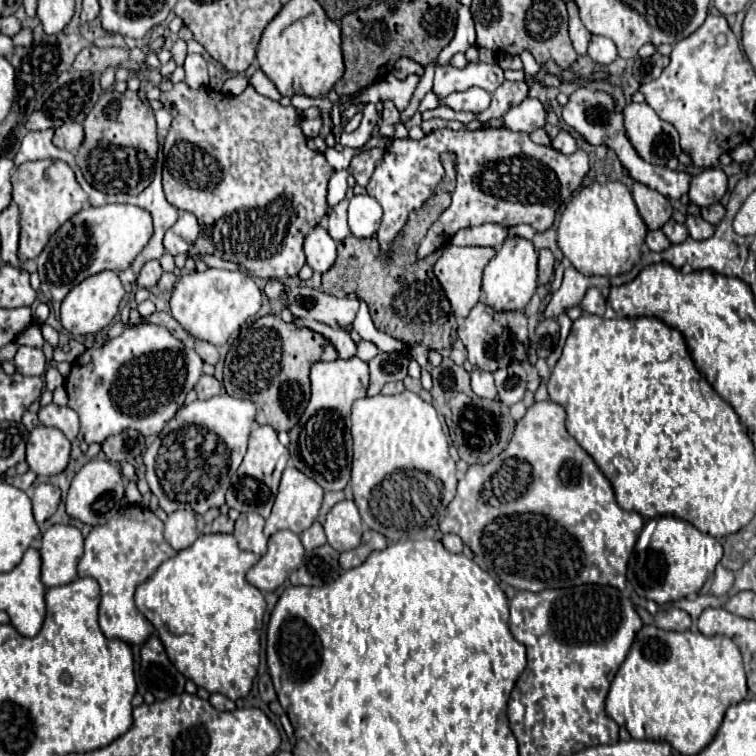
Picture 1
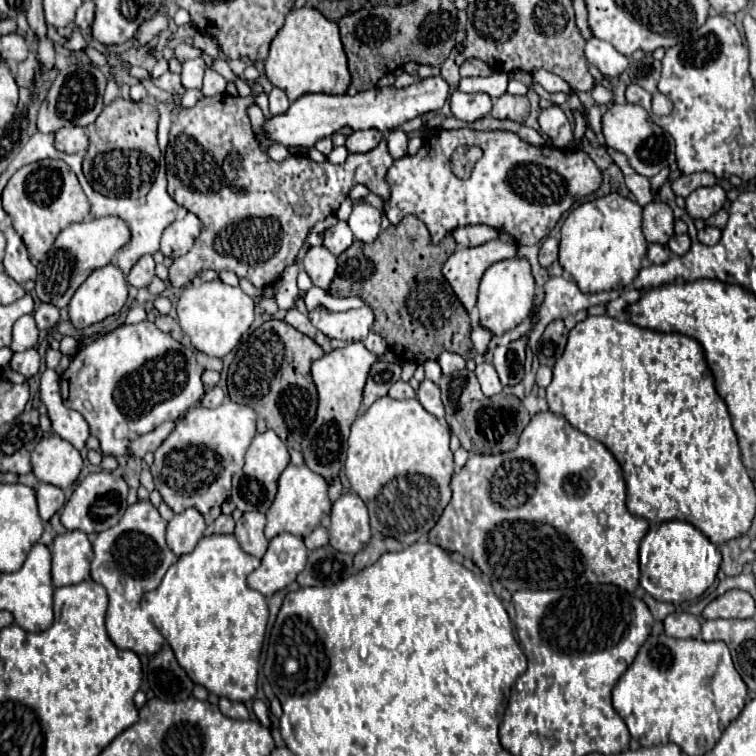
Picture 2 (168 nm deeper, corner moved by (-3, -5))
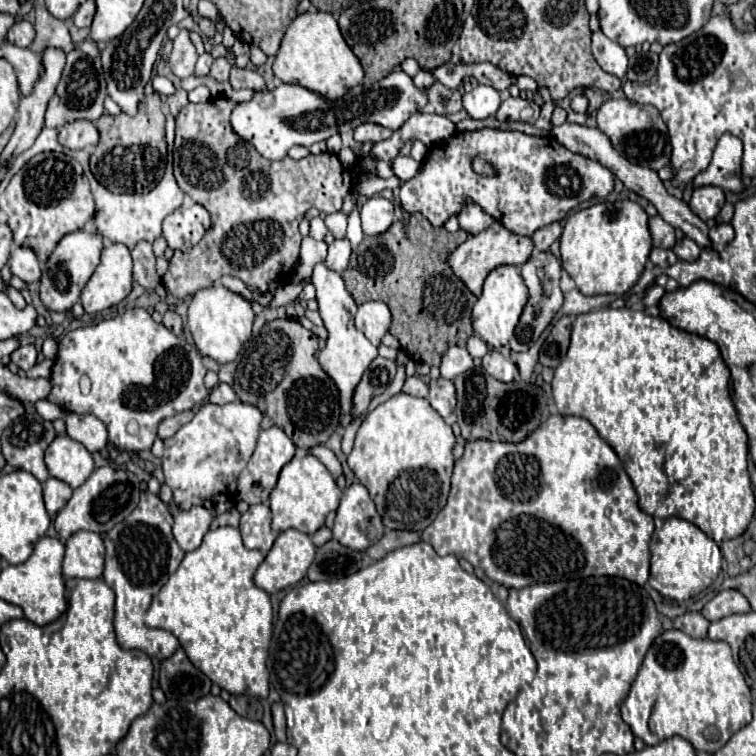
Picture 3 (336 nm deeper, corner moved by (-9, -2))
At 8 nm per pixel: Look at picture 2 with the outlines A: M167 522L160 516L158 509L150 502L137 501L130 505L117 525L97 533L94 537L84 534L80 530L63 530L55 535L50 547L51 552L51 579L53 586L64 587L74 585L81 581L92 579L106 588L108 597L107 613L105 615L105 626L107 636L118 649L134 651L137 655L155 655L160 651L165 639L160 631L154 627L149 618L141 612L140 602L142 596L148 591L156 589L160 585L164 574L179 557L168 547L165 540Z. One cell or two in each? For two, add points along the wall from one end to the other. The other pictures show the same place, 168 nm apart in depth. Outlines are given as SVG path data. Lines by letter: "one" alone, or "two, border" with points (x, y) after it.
A: two, border (92, 539), (90, 542), (92, 557), (89, 571), (91, 578)

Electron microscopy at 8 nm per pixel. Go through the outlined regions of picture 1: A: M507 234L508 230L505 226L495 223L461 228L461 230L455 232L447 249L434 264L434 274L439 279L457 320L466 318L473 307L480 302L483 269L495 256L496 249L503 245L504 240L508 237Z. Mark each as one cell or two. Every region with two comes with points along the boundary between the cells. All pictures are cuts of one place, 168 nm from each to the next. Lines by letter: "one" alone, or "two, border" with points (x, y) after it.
A: two, border (449, 244), (453, 243), (462, 246), (483, 245), (491, 246), (495, 249)

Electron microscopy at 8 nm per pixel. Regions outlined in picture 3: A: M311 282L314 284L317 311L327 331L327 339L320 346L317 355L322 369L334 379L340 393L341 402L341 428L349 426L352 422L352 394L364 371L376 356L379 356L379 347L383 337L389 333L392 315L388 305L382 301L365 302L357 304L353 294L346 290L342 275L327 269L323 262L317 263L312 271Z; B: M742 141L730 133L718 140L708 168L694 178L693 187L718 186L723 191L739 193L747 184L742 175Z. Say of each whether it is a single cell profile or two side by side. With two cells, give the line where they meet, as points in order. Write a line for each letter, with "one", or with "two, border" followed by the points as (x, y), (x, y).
A: two, border (359, 305), (354, 315), (354, 324), (378, 347)
B: one

